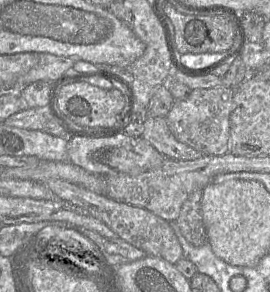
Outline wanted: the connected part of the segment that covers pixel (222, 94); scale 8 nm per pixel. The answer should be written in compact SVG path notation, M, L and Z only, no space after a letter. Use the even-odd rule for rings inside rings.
M226 86L192 90L186 100L175 100L166 119L175 139L205 154L221 156L229 152L230 115L235 90Z

